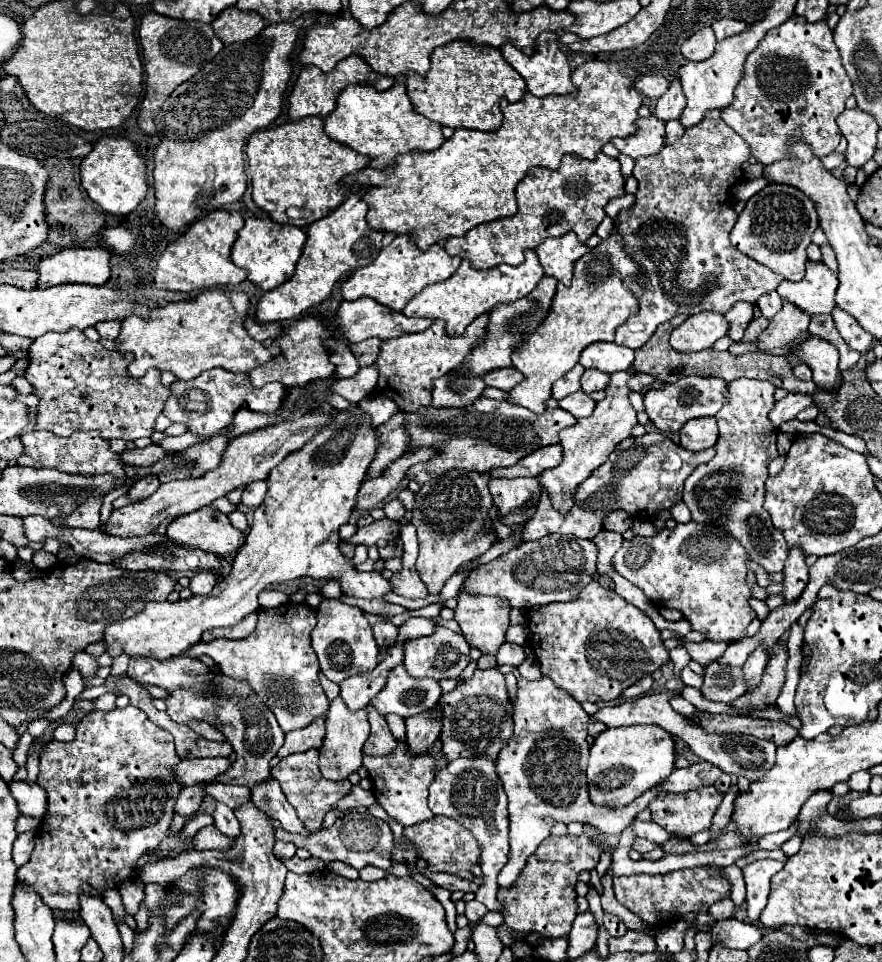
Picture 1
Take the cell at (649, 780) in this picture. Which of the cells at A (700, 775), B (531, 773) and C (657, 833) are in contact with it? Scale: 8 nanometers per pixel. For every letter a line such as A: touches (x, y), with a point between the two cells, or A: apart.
A: touches (667, 777)
B: touches (605, 806)
C: apart

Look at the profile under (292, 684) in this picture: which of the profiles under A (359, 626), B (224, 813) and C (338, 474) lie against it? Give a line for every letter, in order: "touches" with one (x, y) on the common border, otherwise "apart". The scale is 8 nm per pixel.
A: touches (310, 641)
B: apart
C: touches (190, 647)

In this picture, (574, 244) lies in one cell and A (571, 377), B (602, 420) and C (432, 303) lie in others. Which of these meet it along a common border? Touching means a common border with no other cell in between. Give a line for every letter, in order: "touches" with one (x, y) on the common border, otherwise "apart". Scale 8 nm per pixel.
A: apart
B: apart
C: touches (539, 262)

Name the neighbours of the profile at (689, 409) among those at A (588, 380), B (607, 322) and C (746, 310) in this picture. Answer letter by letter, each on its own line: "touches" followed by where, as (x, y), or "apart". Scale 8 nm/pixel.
A: apart
B: apart
C: apart

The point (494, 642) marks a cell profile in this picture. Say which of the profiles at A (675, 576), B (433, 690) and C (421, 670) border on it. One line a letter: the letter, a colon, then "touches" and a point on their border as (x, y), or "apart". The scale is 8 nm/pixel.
A: apart
B: apart
C: touches (466, 640)

